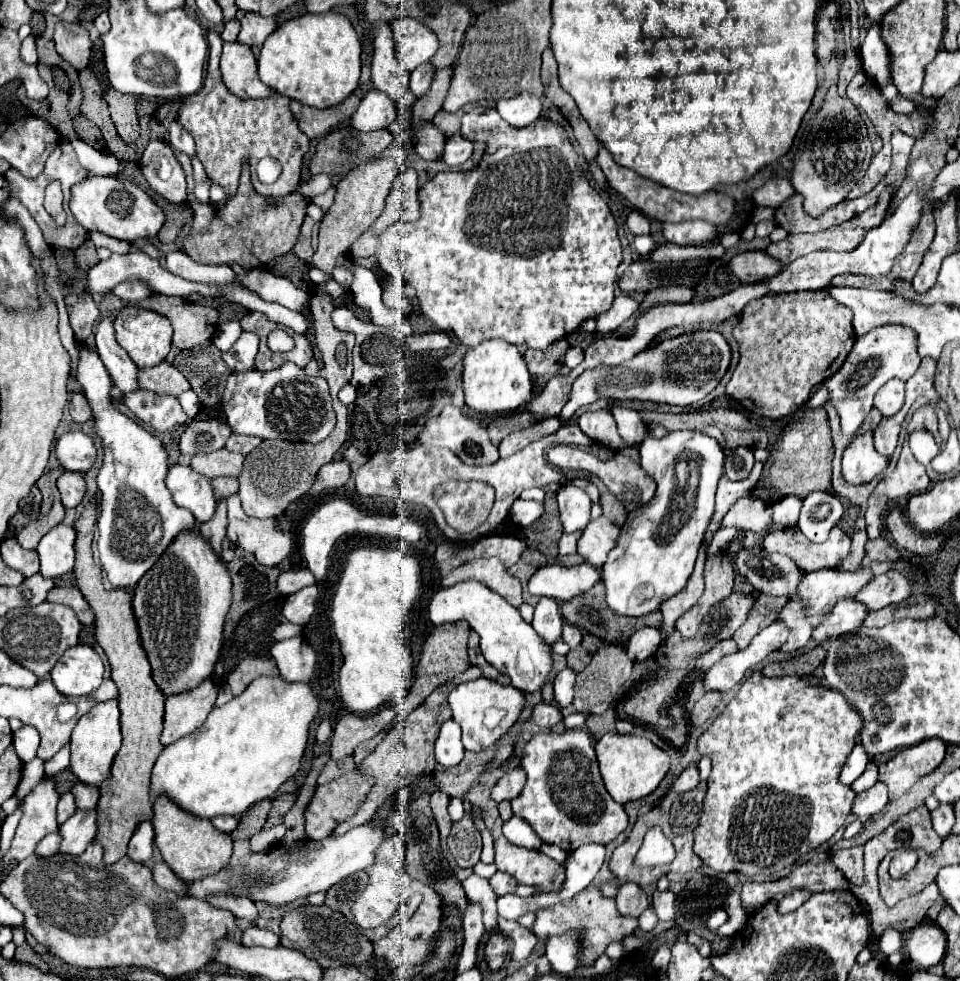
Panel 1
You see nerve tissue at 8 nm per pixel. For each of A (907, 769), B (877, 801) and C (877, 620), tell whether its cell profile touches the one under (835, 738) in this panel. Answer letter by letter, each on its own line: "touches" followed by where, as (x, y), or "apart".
A: apart
B: touches (853, 802)
C: apart

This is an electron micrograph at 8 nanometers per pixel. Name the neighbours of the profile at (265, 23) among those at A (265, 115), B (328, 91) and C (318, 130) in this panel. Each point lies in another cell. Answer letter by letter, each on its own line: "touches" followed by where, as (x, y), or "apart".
A: apart
B: touches (267, 37)
C: apart

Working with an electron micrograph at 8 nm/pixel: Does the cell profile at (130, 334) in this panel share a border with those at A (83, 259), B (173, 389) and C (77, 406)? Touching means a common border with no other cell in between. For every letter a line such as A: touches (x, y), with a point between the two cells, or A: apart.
A: apart
B: touches (152, 366)
C: apart

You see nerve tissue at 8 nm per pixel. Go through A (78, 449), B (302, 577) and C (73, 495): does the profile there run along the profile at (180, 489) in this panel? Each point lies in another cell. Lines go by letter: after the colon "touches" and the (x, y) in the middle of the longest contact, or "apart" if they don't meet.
A: apart
B: apart
C: apart

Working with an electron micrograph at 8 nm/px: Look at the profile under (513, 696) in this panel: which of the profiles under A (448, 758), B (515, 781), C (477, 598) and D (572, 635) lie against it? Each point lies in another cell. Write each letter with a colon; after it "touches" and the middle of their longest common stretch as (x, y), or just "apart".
A: touches (460, 732)
B: apart
C: touches (517, 689)
D: apart

